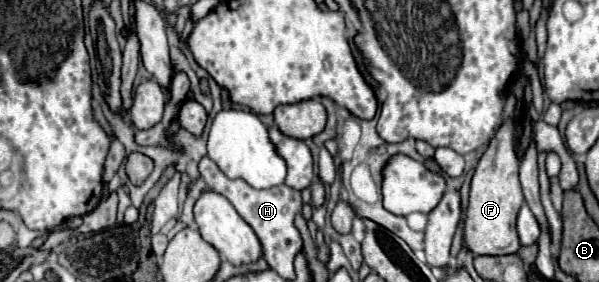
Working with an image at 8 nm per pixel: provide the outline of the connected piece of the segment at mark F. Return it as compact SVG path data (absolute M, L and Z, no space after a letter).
M502 124L490 146L482 154L470 184L470 200L464 220L464 248L474 256L506 256L520 250L516 234L516 214L522 206L522 188L519 180L519 158L514 150L514 124Z

